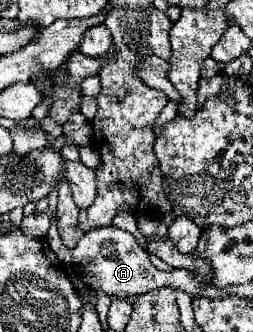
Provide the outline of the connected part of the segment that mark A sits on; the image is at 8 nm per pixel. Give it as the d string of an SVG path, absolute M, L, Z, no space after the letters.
M116 226L96 228L86 232L78 246L72 250L72 266L76 274L80 274L80 280L86 286L92 286L92 290L104 290L108 296L132 296L132 294L146 294L150 290L158 290L164 286L178 288L188 292L190 296L196 296L198 286L204 284L200 278L188 274L188 270L170 270L162 272L148 260L148 254L138 246L136 238L120 230Z

